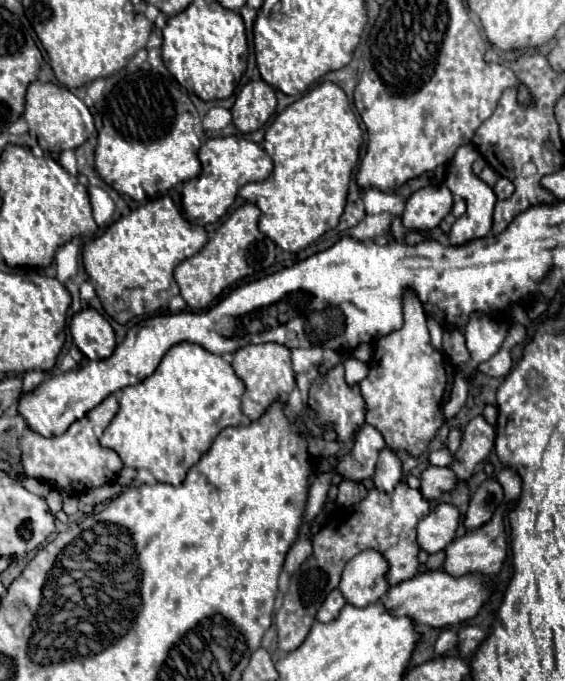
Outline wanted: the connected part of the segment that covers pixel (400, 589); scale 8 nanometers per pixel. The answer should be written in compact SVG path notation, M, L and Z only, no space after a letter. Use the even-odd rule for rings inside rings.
M436 570L436 572L416 574L410 580L390 586L384 598L384 608L394 616L410 618L416 626L426 624L432 628L442 628L476 616L476 612L486 600L488 600L488 588L482 584L478 574L466 574L466 576L454 578L444 570Z

